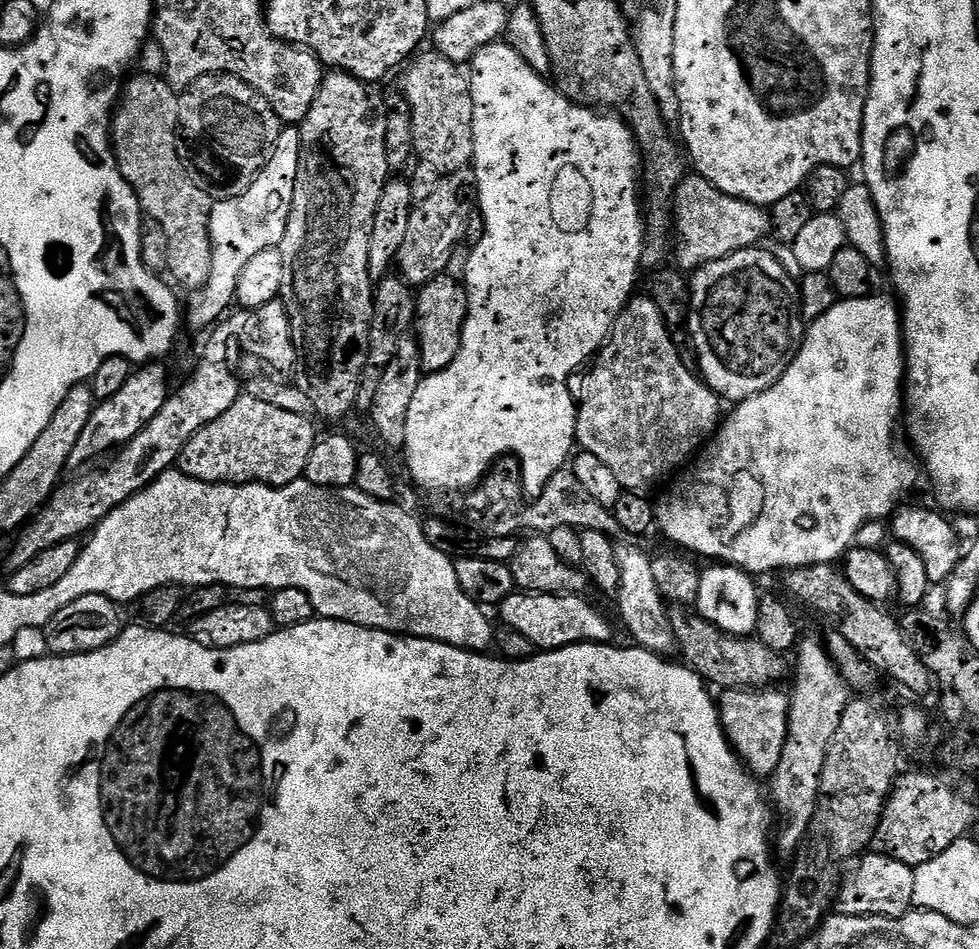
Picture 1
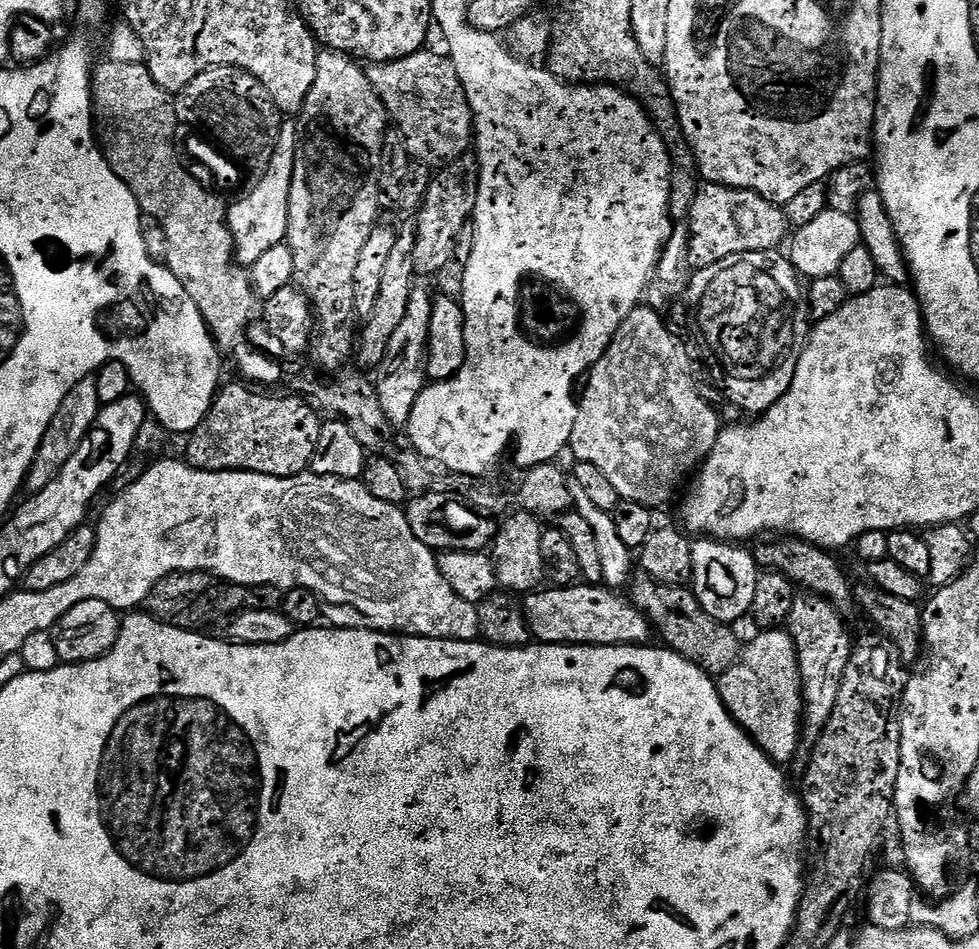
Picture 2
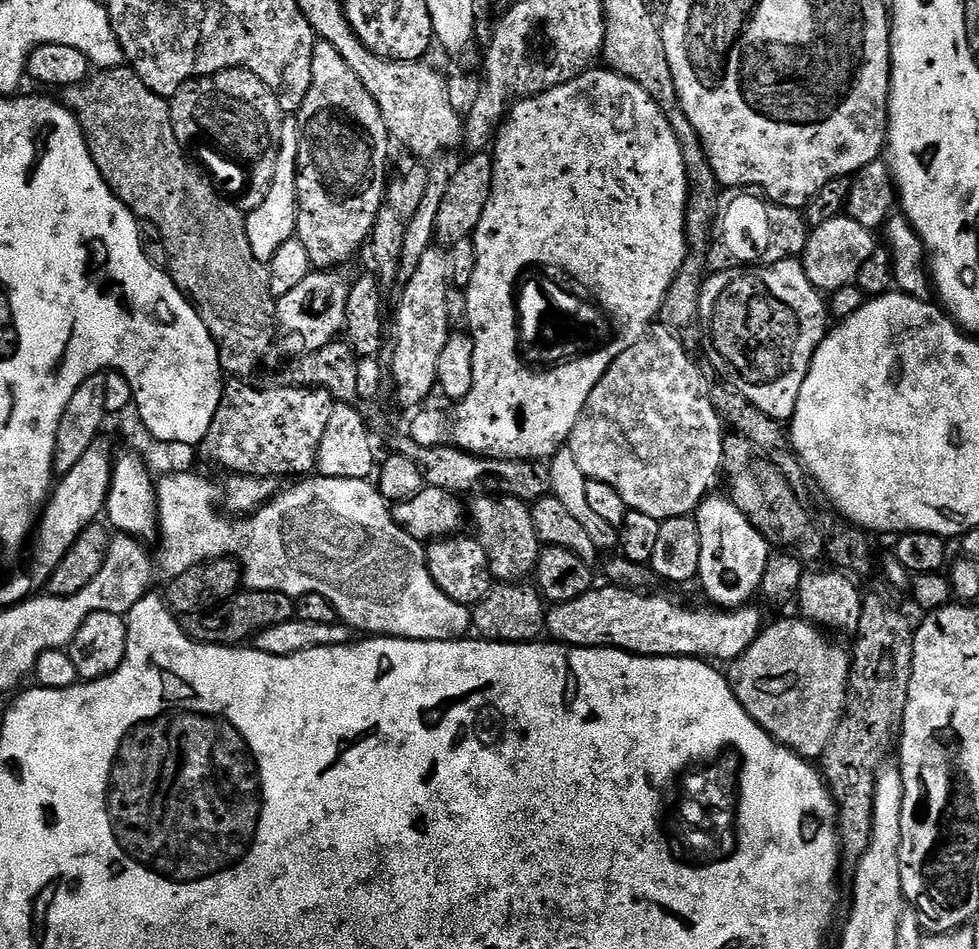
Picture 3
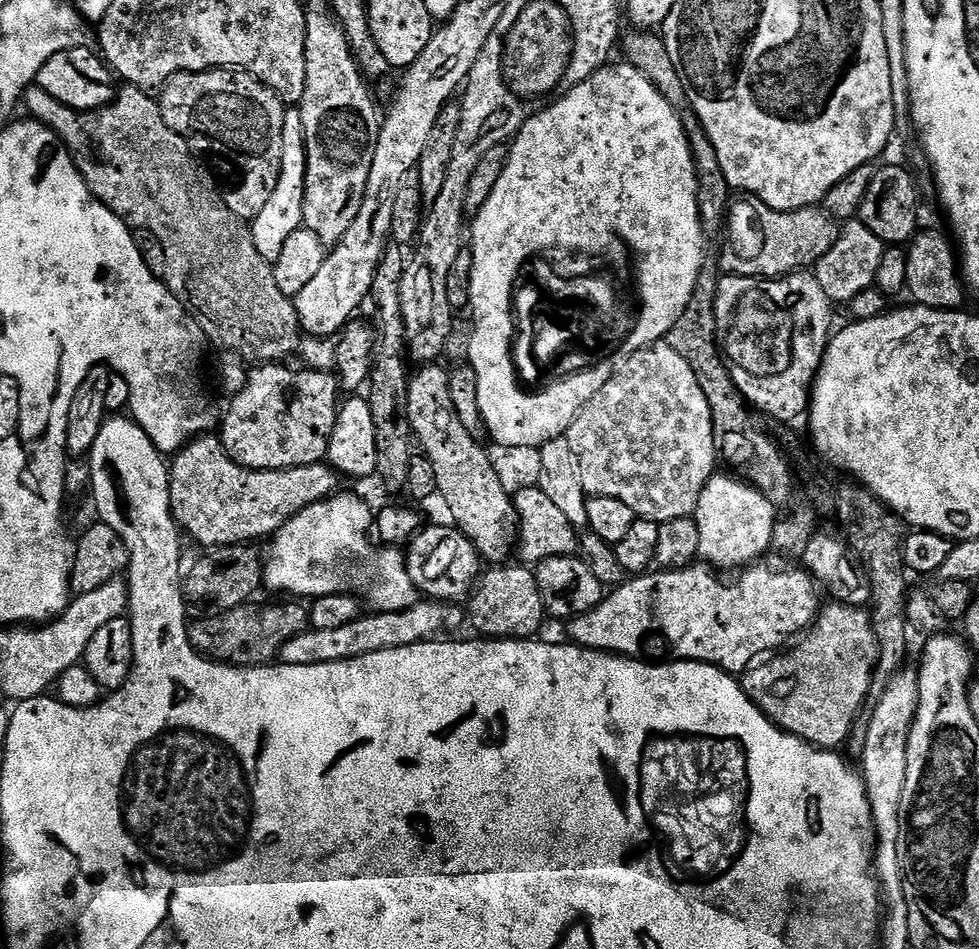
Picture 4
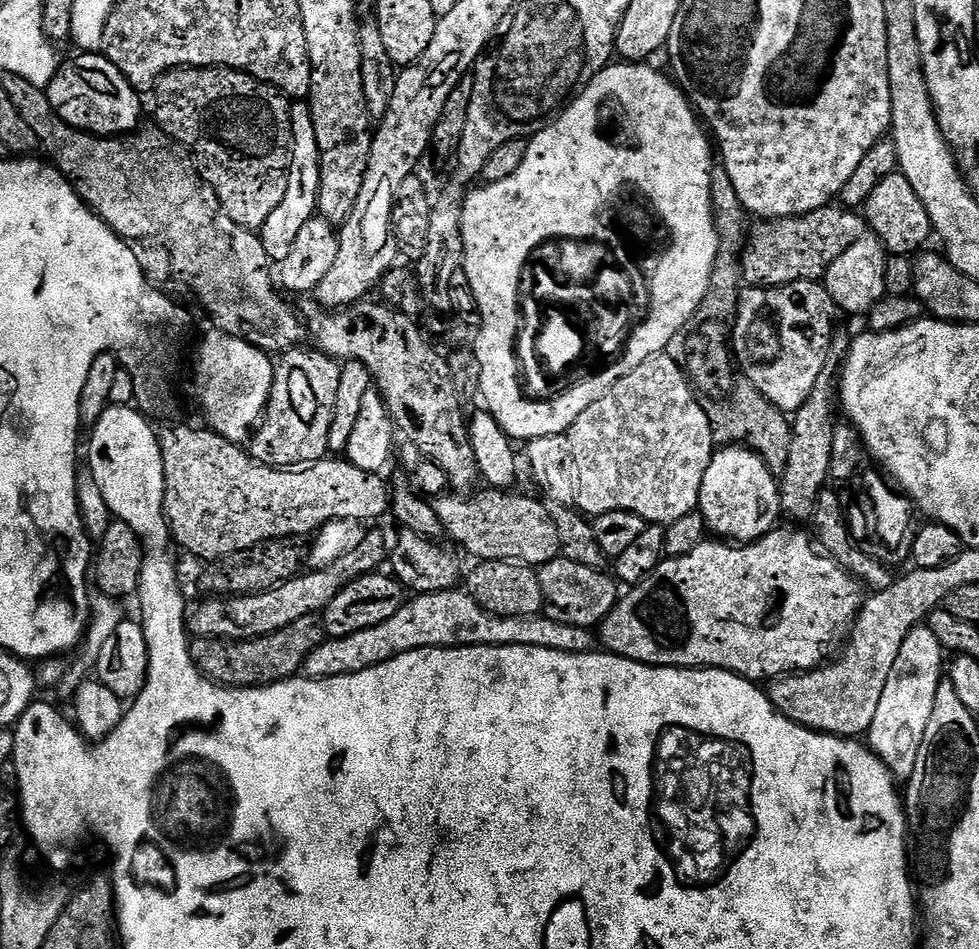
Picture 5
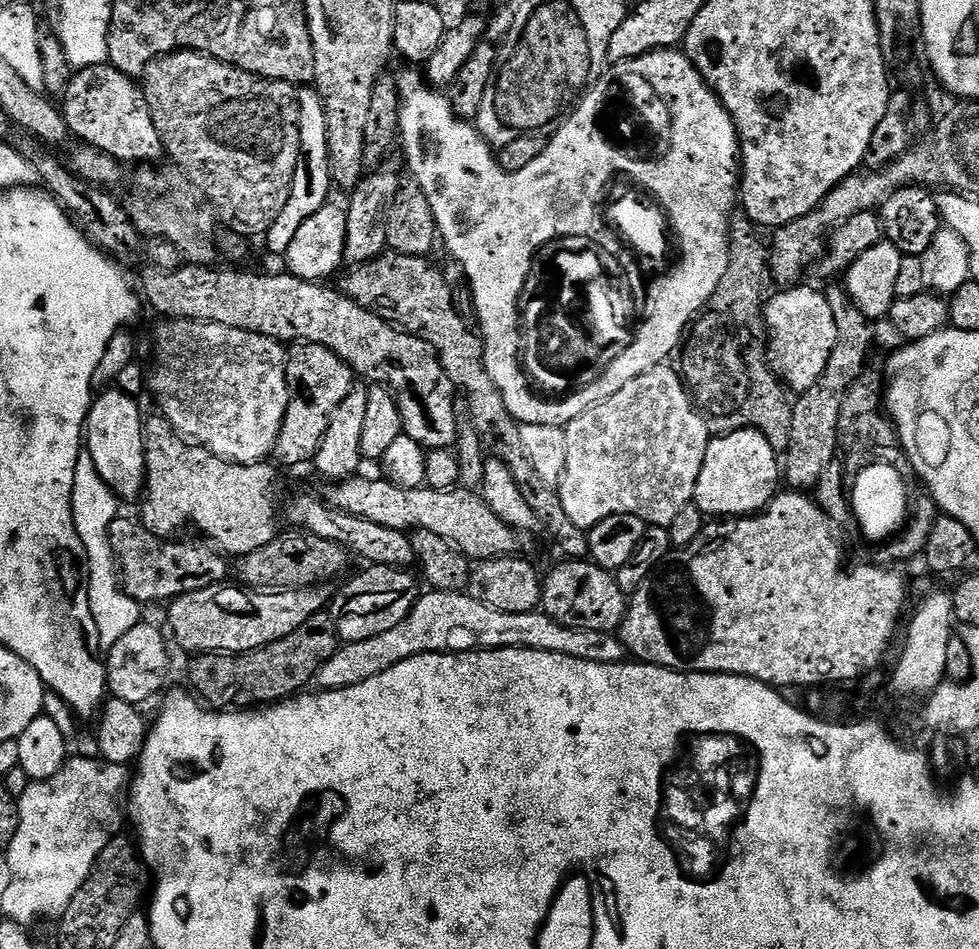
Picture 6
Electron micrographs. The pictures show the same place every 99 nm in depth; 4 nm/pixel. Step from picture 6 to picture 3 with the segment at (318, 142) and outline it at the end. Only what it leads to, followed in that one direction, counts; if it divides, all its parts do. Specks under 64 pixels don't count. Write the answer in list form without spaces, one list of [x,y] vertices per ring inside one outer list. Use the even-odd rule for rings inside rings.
[[[292,118],[285,119],[274,182],[262,206],[251,209],[246,216],[246,238],[250,238],[250,250],[254,250],[254,258],[265,262],[272,260],[274,254],[278,254],[278,246],[282,246],[282,242],[293,239],[296,234],[296,199],[298,198],[296,163],[299,141],[300,129],[297,121]]]

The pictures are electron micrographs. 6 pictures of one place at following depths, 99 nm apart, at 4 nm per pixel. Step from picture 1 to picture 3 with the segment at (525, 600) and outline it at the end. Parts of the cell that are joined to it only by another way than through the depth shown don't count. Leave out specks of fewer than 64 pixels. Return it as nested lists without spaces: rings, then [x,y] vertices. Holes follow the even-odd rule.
[[[593,587],[582,598],[574,598],[574,602],[551,605],[546,612],[547,635],[573,648],[617,648],[631,656],[690,656],[709,662],[738,659],[760,635],[760,612],[753,606],[735,610],[691,608],[688,604],[675,604],[668,596],[603,587]]]

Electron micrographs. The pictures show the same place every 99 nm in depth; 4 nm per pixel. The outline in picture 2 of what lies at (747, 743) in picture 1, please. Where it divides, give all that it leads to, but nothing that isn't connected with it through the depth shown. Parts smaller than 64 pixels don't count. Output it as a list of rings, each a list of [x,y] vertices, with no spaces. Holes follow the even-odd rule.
[[[760,630],[752,641],[743,645],[737,663],[718,678],[720,697],[736,725],[749,736],[775,764],[788,766],[796,756],[796,747],[802,744],[802,717],[804,691],[800,677],[800,663],[794,642],[786,630]]]

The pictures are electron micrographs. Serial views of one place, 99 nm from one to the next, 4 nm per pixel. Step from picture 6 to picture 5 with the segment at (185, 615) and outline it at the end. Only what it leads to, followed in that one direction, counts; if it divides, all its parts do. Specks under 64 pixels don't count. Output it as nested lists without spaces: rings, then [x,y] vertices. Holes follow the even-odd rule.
[[[372,526],[368,533],[357,542],[356,545],[349,547],[340,553],[334,560],[329,560],[317,572],[305,571],[294,579],[288,580],[285,584],[280,584],[277,588],[272,588],[269,592],[256,592],[253,596],[234,596],[231,598],[209,597],[204,601],[188,618],[189,631],[198,638],[218,639],[218,640],[253,640],[259,636],[266,634],[274,634],[278,630],[282,630],[286,626],[290,626],[290,622],[298,622],[298,618],[306,618],[307,616],[315,616],[323,613],[324,608],[330,602],[334,602],[334,598],[338,598],[338,594],[350,582],[354,582],[358,578],[375,573],[377,570],[389,563],[392,551],[398,546],[398,538],[400,532],[395,527],[392,528],[376,528],[380,526]]]

